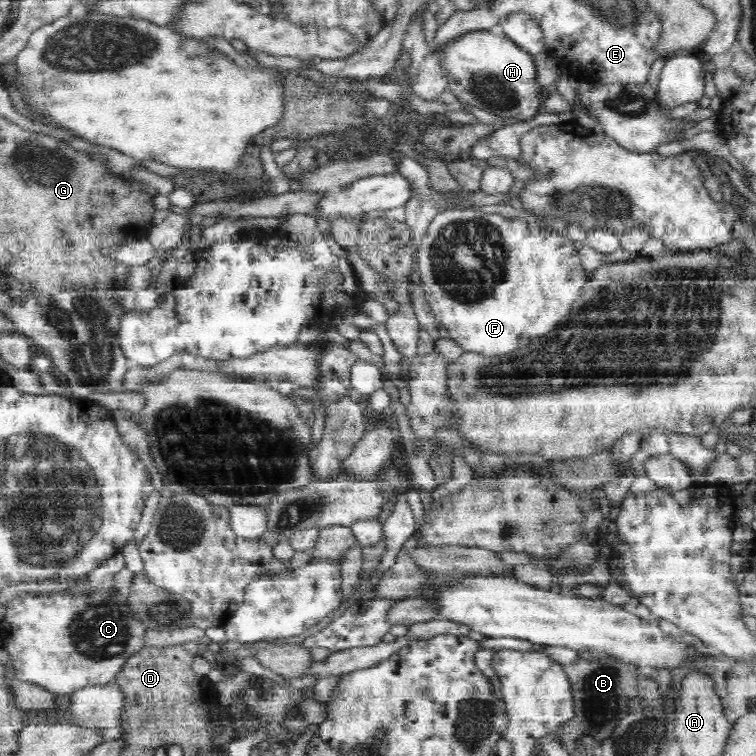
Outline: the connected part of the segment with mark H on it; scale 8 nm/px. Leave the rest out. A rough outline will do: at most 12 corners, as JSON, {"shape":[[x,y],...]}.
{"shape":[[476,31],[445,52],[449,88],[498,122],[542,112],[534,56]]}

